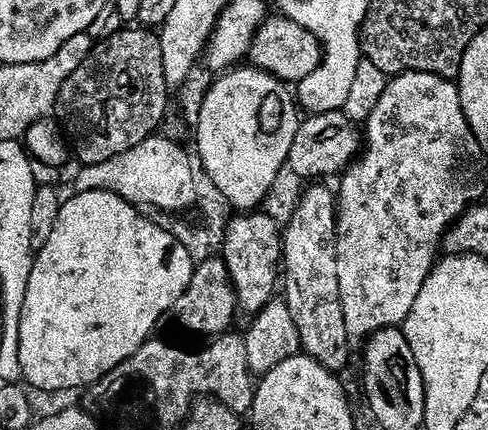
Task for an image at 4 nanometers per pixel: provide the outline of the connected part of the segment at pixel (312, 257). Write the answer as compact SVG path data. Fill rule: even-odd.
M312 185L308 192L300 199L296 212L292 215L288 227L283 228L282 242L284 253L282 256L282 298L288 304L290 317L294 317L294 325L298 325L300 349L318 365L333 373L348 363L348 346L350 340L346 333L346 321L342 317L342 297L338 293L338 253L336 252L336 208L337 196L324 185Z

